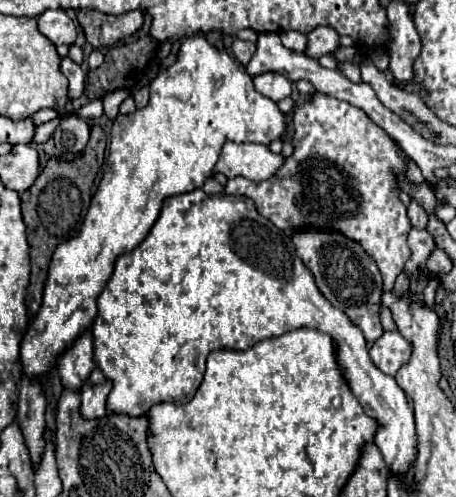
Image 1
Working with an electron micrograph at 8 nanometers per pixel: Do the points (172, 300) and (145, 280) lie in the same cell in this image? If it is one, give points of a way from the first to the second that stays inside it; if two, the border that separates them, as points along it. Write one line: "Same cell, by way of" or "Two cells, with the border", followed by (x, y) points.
Same cell, by way of (162, 291)

